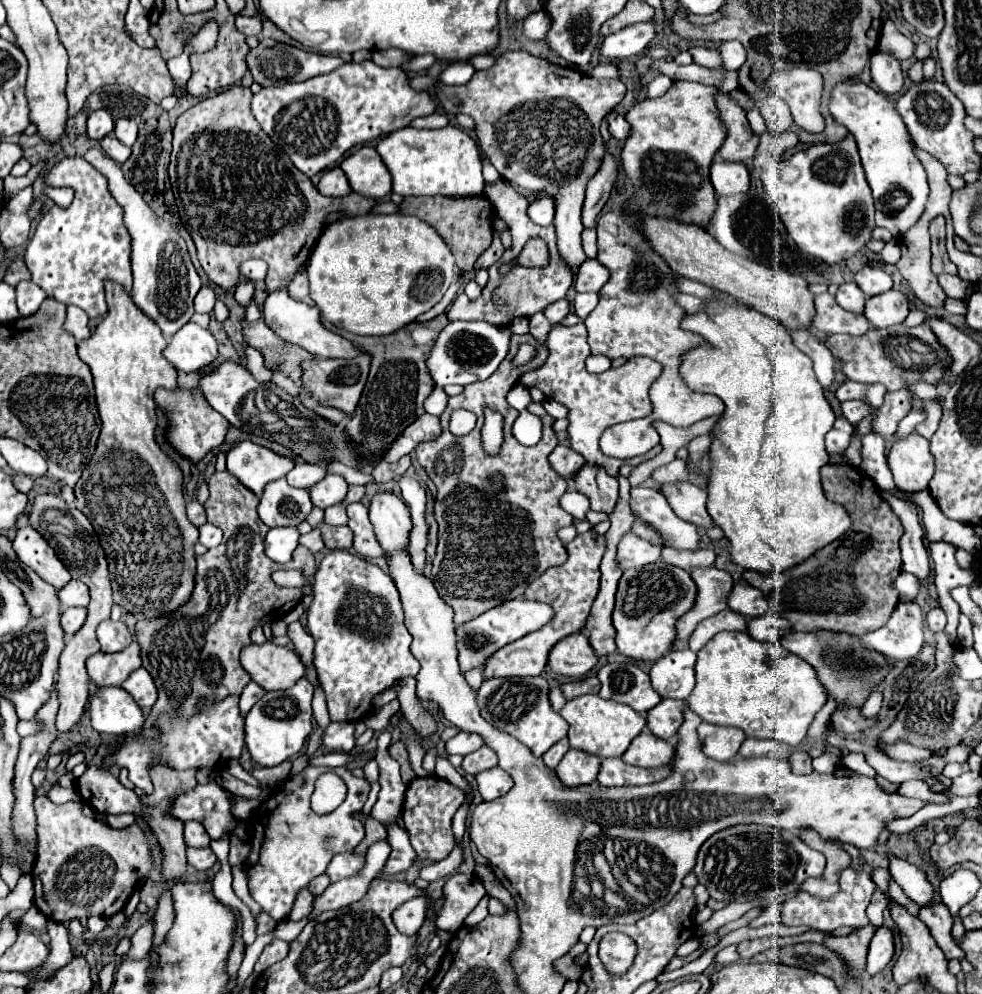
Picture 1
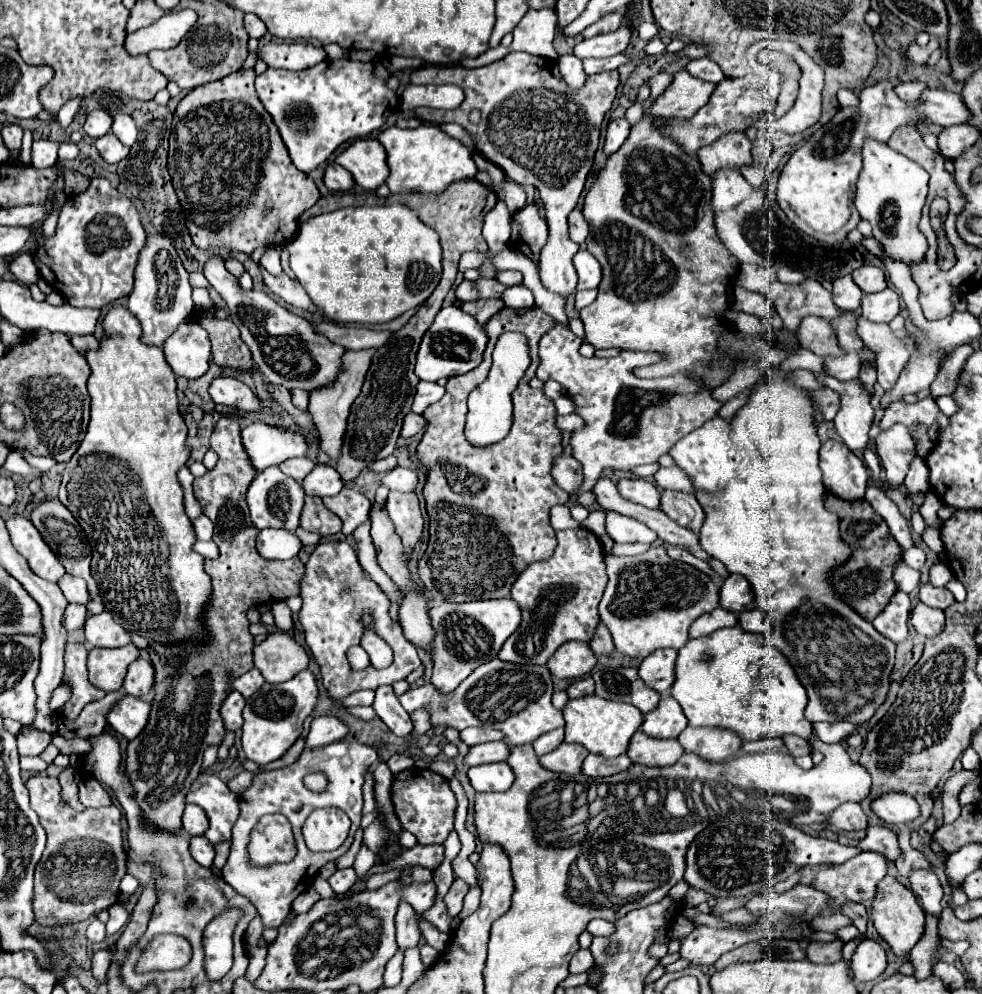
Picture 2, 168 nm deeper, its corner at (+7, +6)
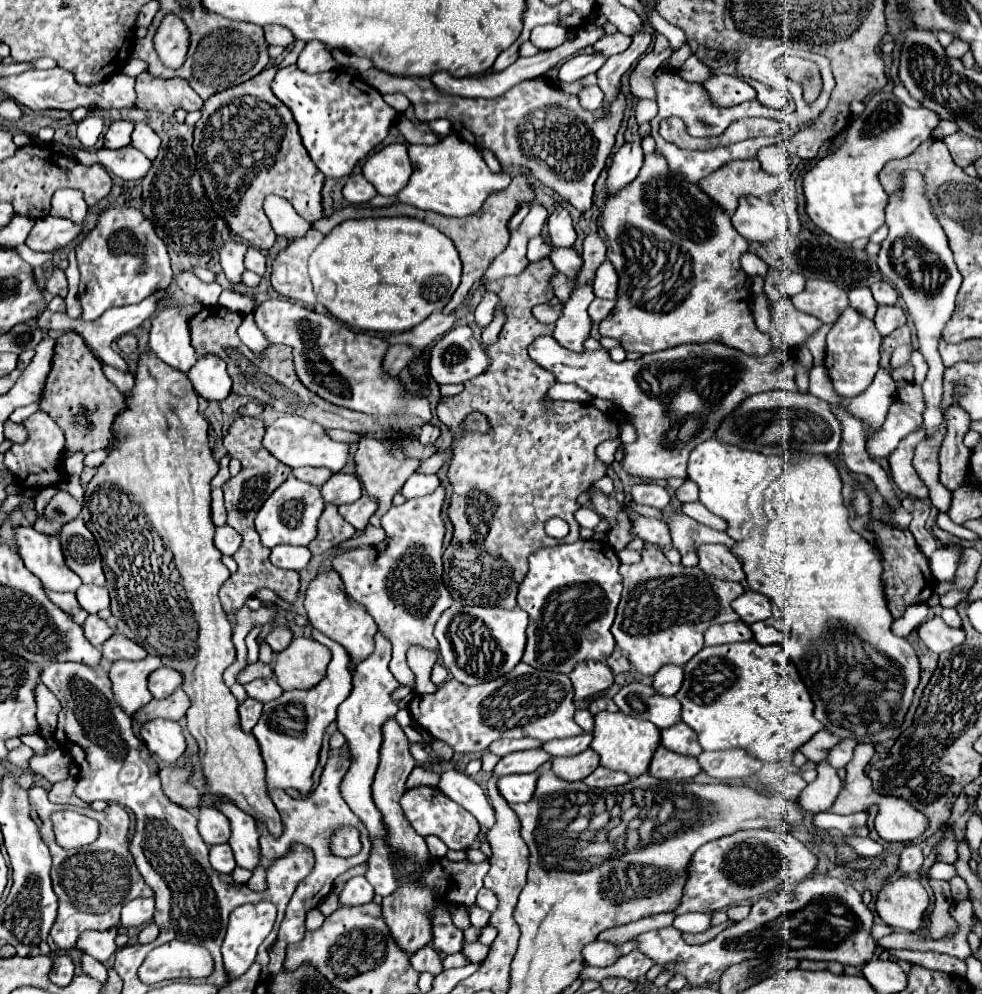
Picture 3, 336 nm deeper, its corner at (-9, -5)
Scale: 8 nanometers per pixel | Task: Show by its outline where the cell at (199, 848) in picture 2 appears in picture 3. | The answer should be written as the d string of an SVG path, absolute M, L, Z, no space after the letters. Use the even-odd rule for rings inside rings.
M226 843L210 847L210 865L212 865L218 873L232 873L234 867L236 867L232 849L230 849Z

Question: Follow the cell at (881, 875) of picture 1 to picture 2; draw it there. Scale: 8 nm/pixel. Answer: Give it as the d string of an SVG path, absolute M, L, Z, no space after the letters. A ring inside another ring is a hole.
M884 876L884 880L880 880L870 916L872 916L874 928L890 944L896 956L906 956L912 950L912 946L920 940L920 936L924 934L924 912L918 906L916 896L912 894L910 888L906 888L902 882L898 882L892 876Z

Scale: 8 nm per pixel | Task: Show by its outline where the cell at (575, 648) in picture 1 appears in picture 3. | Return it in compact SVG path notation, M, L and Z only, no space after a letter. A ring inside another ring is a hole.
M584 661L576 663L572 673L568 675L574 685L576 699L588 699L604 689L608 689L614 681L612 669L600 661Z

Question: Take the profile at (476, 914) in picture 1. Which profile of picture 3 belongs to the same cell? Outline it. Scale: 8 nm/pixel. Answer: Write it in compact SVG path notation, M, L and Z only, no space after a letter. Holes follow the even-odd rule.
M478 905L470 909L470 923L472 923L474 927L478 927L478 929L482 929L482 927L488 923L489 918L490 913L484 911L484 909L480 909Z

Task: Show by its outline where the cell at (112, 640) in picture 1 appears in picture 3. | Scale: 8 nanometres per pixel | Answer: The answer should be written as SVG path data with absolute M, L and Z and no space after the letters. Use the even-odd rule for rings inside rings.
M114 633L110 639L106 639L102 643L100 651L106 661L118 661L118 659L138 661L138 659L146 657L146 651L140 645L136 645L134 641L130 641L128 637L124 637L120 633Z

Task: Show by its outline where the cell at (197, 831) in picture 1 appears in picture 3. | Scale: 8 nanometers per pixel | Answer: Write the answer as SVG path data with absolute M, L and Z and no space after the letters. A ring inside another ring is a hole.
M200 807L198 811L198 831L206 845L220 845L228 841L230 825L228 819L214 807Z

